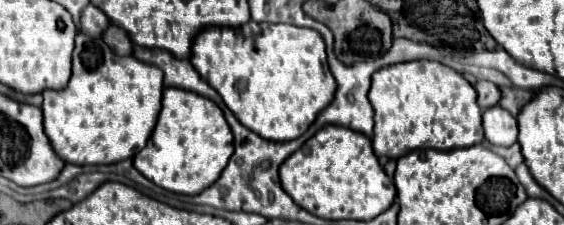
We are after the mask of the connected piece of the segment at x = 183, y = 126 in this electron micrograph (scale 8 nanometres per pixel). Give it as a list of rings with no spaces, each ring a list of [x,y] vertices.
[[[167,87],[157,125],[145,149],[135,155],[133,163],[155,185],[175,193],[195,195],[217,181],[231,153],[233,135],[221,109],[205,97],[197,97],[197,93]]]

